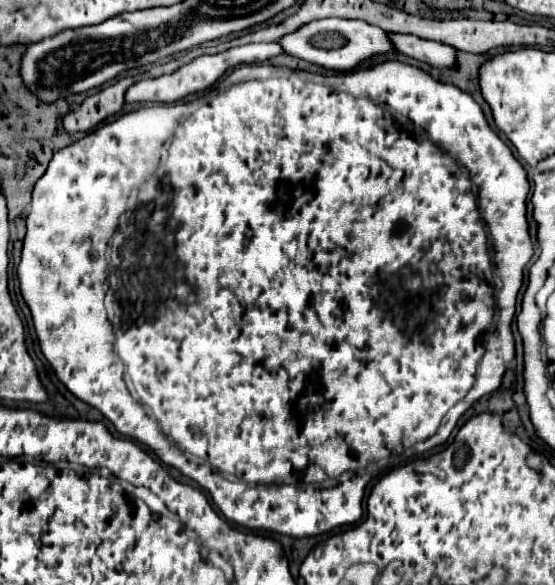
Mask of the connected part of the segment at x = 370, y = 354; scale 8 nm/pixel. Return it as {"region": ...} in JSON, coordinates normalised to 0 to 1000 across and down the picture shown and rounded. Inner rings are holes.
{"region":[[[695,103],[688,109],[688,120],[681,123],[663,123],[663,116],[652,116],[652,120],[638,120],[620,123],[616,130],[605,130],[602,137],[609,140],[613,150],[623,150],[623,157],[638,161],[623,161],[623,157],[613,157],[613,154],[602,154],[595,147],[584,147],[584,144],[569,144],[569,140],[559,140],[559,137],[544,137],[544,130],[537,123],[523,123],[519,133],[483,133],[490,116],[486,113],[472,113],[472,109],[436,109],[431,116],[422,118],[404,140],[396,142],[393,150],[378,154],[364,168],[353,169],[350,174],[337,178],[368,178],[360,181],[350,195],[342,195],[332,209],[324,209],[335,195],[335,178],[292,178],[292,181],[267,181],[267,185],[252,185],[252,188],[241,188],[241,191],[231,191],[220,198],[220,205],[205,205],[205,209],[195,209],[195,212],[184,212],[177,215],[173,222],[166,222],[162,229],[155,229],[148,239],[141,239],[137,246],[130,250],[119,250],[105,260],[97,260],[90,280],[86,280],[86,291],[83,297],[65,311],[61,318],[61,328],[58,328],[58,349],[54,349],[54,362],[47,369],[47,407],[43,407],[43,424],[40,424],[40,441],[36,441],[36,451],[32,451],[32,479],[36,479],[36,496],[40,496],[40,509],[47,513],[54,533],[58,533],[58,550],[61,550],[61,564],[65,564],[65,574],[72,581],[72,598],[76,605],[83,609],[83,615],[90,619],[90,626],[97,629],[105,650],[133,674],[141,677],[144,684],[159,687],[162,694],[177,697],[202,725],[205,732],[223,742],[223,745],[234,745],[263,762],[270,762],[281,779],[299,790],[303,797],[324,803],[335,817],[350,821],[357,831],[371,838],[382,853],[384,862],[389,862],[396,868],[396,875],[440,899],[440,903],[450,903],[450,906],[490,906],[490,909],[501,909],[501,913],[512,913],[512,916],[526,916],[526,920],[551,920],[551,916],[573,916],[573,913],[587,913],[602,903],[613,903],[613,899],[634,899],[641,896],[649,885],[652,885],[652,851],[656,851],[656,838],[663,831],[663,824],[674,817],[674,807],[667,807],[667,793],[688,786],[688,783],[699,783],[703,776],[710,773],[724,773],[732,766],[742,766],[742,776],[764,776],[771,769],[778,769],[782,762],[793,762],[807,752],[807,745],[814,742],[814,735],[822,732],[829,711],[843,701],[861,680],[868,680],[874,675],[897,667],[901,653],[905,653],[905,643],[908,643],[908,632],[912,632],[912,622],[926,615],[926,574],[923,574],[923,547],[930,537],[930,509],[933,509],[933,499],[941,492],[941,475],[944,475],[944,455],[955,448],[959,434],[962,434],[962,424],[959,424],[959,414],[955,414],[955,400],[951,400],[951,376],[948,376],[948,335],[951,335],[951,325],[955,325],[955,311],[948,304],[948,294],[941,287],[941,280],[926,270],[923,256],[908,246],[908,239],[879,215],[872,195],[868,195],[868,185],[854,174],[854,168],[840,157],[832,157],[825,147],[814,147],[814,144],[800,144],[800,140],[789,140],[782,137],[771,123],[757,120],[757,116],[746,116],[739,109],[724,109],[717,103]],[[685,178],[699,178],[703,185],[724,191],[728,198],[735,198],[739,205],[746,205],[750,212],[764,215],[768,226],[775,229],[775,239],[768,232],[768,226],[757,219],[757,222],[739,222],[739,219],[728,219],[721,215],[710,198],[703,198],[703,191],[685,181]],[[829,274],[843,291],[847,291],[847,301],[840,297],[840,291],[829,287],[829,280],[822,277]],[[850,313],[861,318],[861,345],[858,345],[858,332],[850,328]],[[872,379],[883,386],[883,400],[886,400],[886,422],[888,422],[888,448],[886,434],[883,434],[883,417],[879,417],[879,400],[876,400],[876,390],[872,390]],[[890,472],[901,475],[901,482],[894,485],[890,482]],[[256,479],[277,479],[277,485],[285,485],[285,492],[292,489],[292,499],[288,503],[267,503],[263,513],[256,513]],[[274,509],[277,516],[285,516],[274,530]]]}

